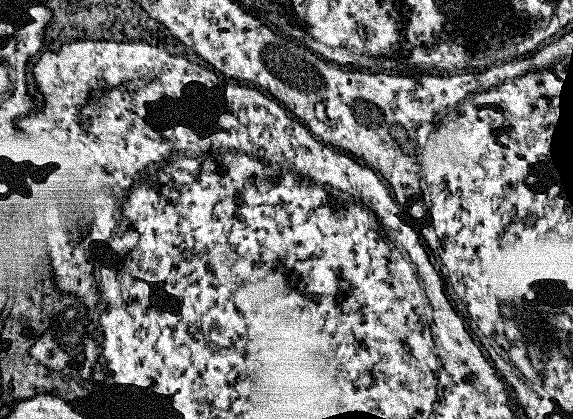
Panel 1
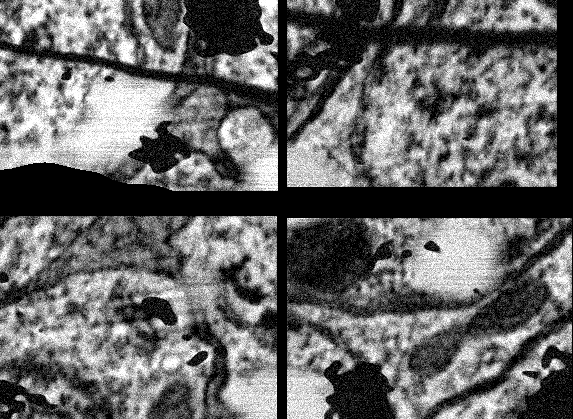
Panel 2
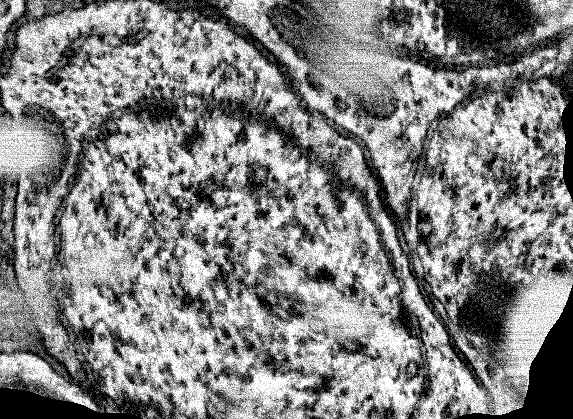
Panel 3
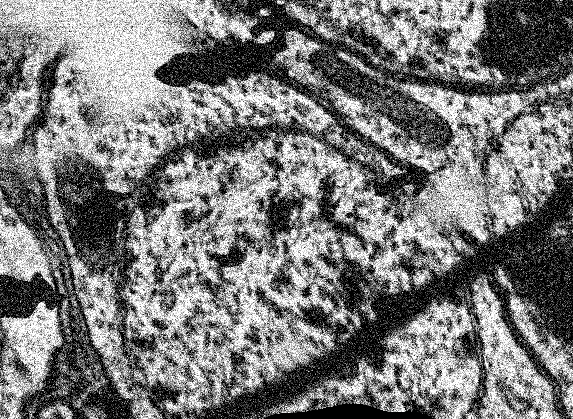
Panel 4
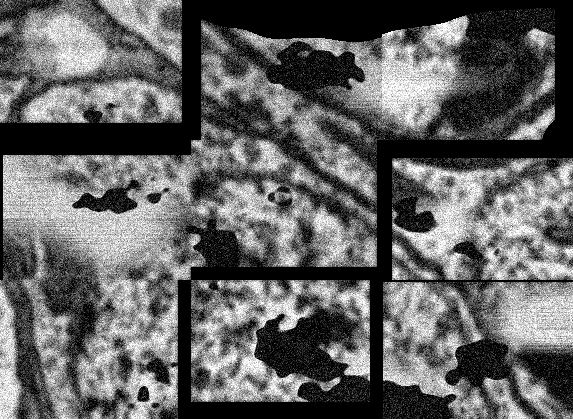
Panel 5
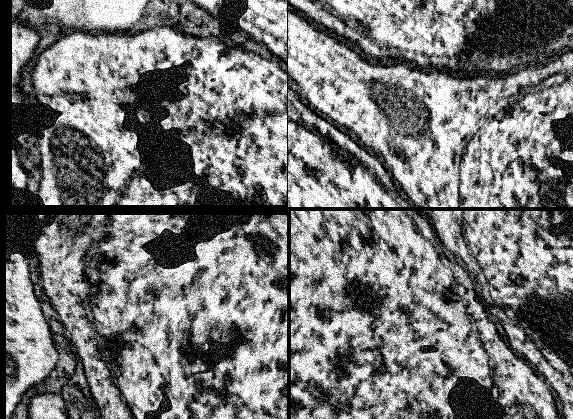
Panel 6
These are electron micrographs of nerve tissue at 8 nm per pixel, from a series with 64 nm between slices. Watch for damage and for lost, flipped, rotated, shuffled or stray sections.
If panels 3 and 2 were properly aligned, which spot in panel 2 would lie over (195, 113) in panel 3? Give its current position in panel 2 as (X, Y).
(8, 371)

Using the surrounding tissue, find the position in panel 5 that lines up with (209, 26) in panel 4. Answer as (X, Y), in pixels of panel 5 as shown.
(209, 88)

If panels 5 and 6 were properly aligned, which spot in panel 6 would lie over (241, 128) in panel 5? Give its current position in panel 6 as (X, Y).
(262, 51)

